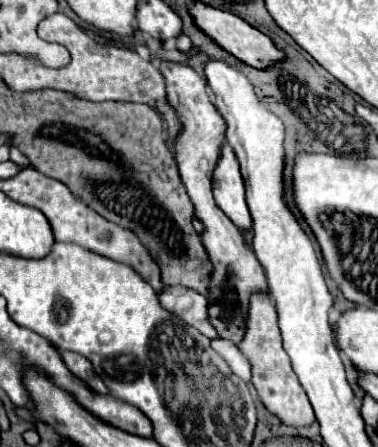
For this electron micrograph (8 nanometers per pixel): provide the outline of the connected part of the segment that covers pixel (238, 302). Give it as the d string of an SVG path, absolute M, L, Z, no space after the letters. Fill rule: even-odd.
M161 62L159 70L167 80L167 102L175 110L181 126L181 132L175 138L175 160L179 166L181 180L187 188L187 194L195 206L195 218L199 218L205 224L201 240L213 264L209 286L207 286L209 322L217 330L219 338L239 344L247 332L251 296L259 292L269 294L269 286L263 268L259 266L259 260L255 258L251 246L245 242L239 228L235 228L235 224L219 210L219 206L213 200L211 176L217 166L221 146L225 142L225 120L219 114L219 110L213 106L207 94L207 86L195 70L175 62Z

